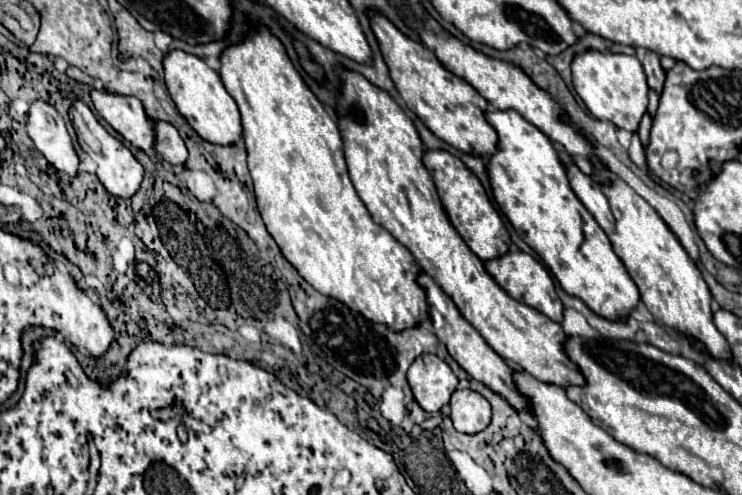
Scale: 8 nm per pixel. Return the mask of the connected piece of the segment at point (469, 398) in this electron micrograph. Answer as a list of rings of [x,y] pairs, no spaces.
[[[457,389],[451,397],[451,421],[461,433],[479,433],[491,423],[491,405],[471,389]]]

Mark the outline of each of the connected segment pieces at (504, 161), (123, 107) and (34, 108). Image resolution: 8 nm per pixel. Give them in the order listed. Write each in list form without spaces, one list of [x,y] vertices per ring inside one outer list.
[[[489,109],[485,117],[499,135],[499,151],[491,155],[487,171],[495,201],[499,203],[501,211],[507,215],[519,237],[543,259],[543,263],[557,277],[565,293],[571,293],[581,301],[587,301],[587,305],[591,305],[591,309],[595,309],[599,317],[615,317],[615,321],[623,321],[623,317],[627,317],[627,313],[631,313],[631,309],[639,305],[641,299],[639,289],[629,277],[621,259],[615,255],[605,231],[597,225],[593,215],[585,209],[585,205],[577,199],[575,191],[571,189],[565,165],[559,153],[555,151],[553,143],[535,125],[531,125],[525,117],[521,117],[513,109],[511,111]]]
[[[91,91],[91,99],[99,115],[127,139],[135,149],[155,151],[155,129],[137,97],[123,97],[111,91]]]
[[[33,101],[27,113],[27,133],[37,151],[41,151],[55,169],[71,177],[77,173],[79,159],[75,155],[65,123],[55,107],[45,101]]]

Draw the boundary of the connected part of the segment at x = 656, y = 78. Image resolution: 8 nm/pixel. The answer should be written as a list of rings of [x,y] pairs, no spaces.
[[[645,51],[645,55],[641,57],[645,75],[647,75],[647,83],[655,93],[663,91],[663,83],[665,83],[665,71],[659,63],[659,55],[653,51]]]

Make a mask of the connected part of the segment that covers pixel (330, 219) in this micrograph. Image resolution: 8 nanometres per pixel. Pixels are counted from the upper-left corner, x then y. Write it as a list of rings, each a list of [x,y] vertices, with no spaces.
[[[259,29],[259,33],[251,33],[241,45],[225,49],[221,55],[221,81],[241,111],[243,141],[249,155],[247,163],[255,185],[259,213],[267,231],[297,273],[319,293],[345,303],[355,313],[361,313],[369,321],[387,325],[397,333],[429,319],[427,293],[417,283],[421,273],[419,265],[415,265],[411,253],[393,239],[389,231],[371,219],[349,179],[343,139],[335,121],[305,85],[299,71],[289,61],[281,41],[267,29]]]

